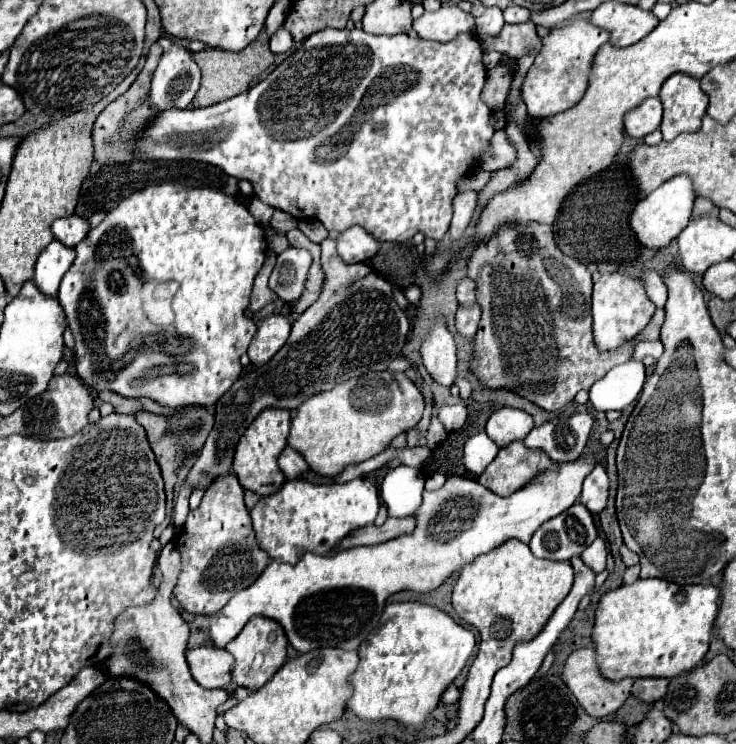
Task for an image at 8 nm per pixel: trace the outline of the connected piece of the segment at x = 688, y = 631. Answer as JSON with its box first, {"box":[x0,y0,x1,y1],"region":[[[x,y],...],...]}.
{"box":[592,579,720,679],"region":[[[638,579],[600,597],[592,641],[606,679],[676,677],[694,669],[708,651],[720,591],[714,585],[676,585],[666,579]]]}

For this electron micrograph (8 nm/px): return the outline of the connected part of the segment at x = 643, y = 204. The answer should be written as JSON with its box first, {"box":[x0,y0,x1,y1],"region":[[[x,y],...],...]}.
{"box":[630,175,696,251],"region":[[[678,175],[670,181],[666,181],[664,185],[660,185],[658,189],[654,189],[648,197],[644,197],[642,201],[636,203],[636,207],[630,215],[630,227],[636,233],[636,239],[644,247],[654,249],[654,251],[668,247],[680,235],[680,231],[688,225],[694,199],[696,199],[696,195],[692,191],[692,181],[684,175]]]}

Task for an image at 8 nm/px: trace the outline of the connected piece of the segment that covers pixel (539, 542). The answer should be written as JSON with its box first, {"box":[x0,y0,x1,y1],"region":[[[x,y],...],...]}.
{"box":[530,503,598,561],"region":[[[574,503],[570,509],[566,509],[558,517],[546,521],[534,533],[534,537],[530,541],[530,549],[536,557],[554,559],[554,561],[570,561],[572,555],[580,555],[596,537],[598,537],[598,531],[596,531],[596,525],[594,525],[590,511],[582,503]]]}

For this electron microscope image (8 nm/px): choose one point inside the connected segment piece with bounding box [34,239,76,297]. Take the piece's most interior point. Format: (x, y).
(55, 260)

